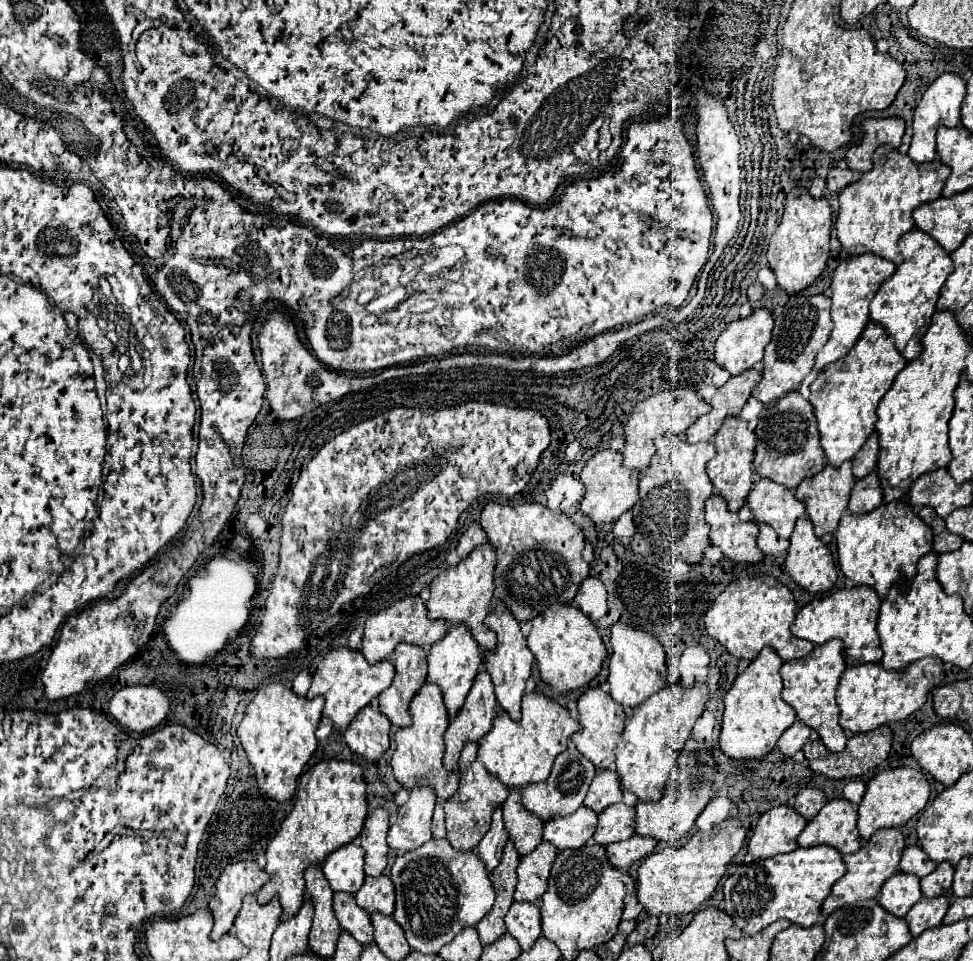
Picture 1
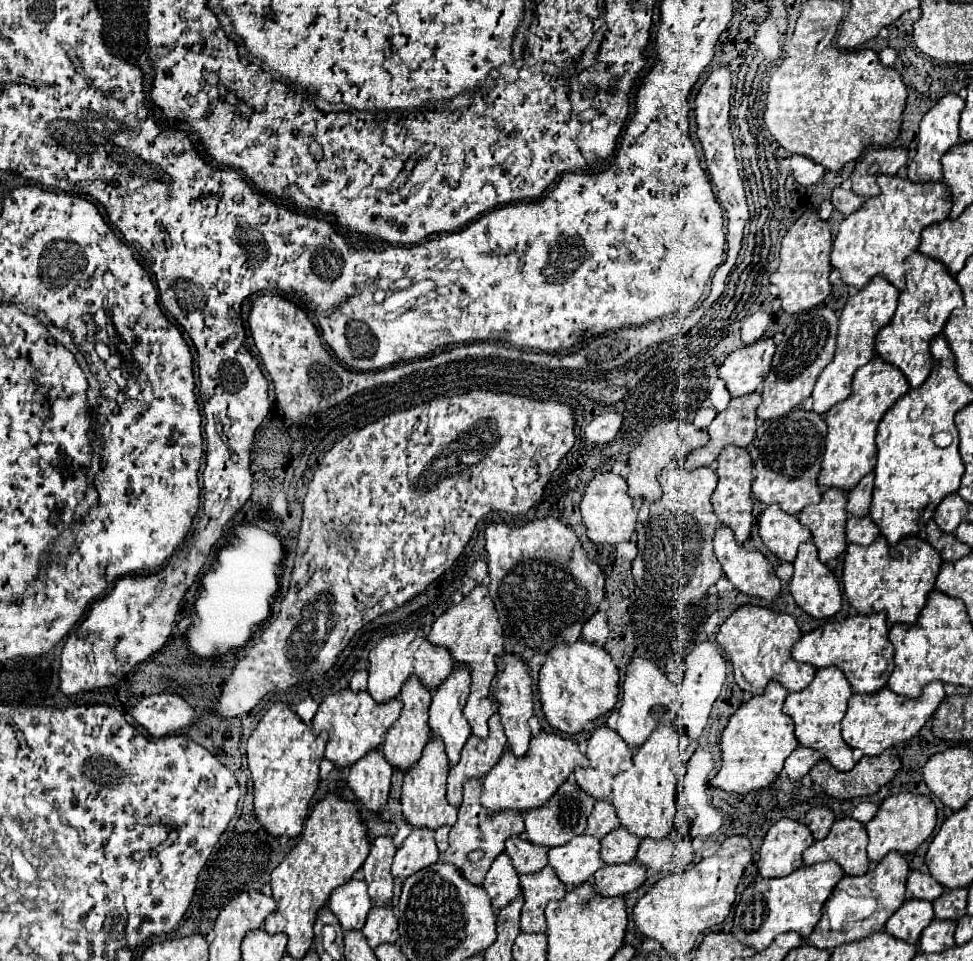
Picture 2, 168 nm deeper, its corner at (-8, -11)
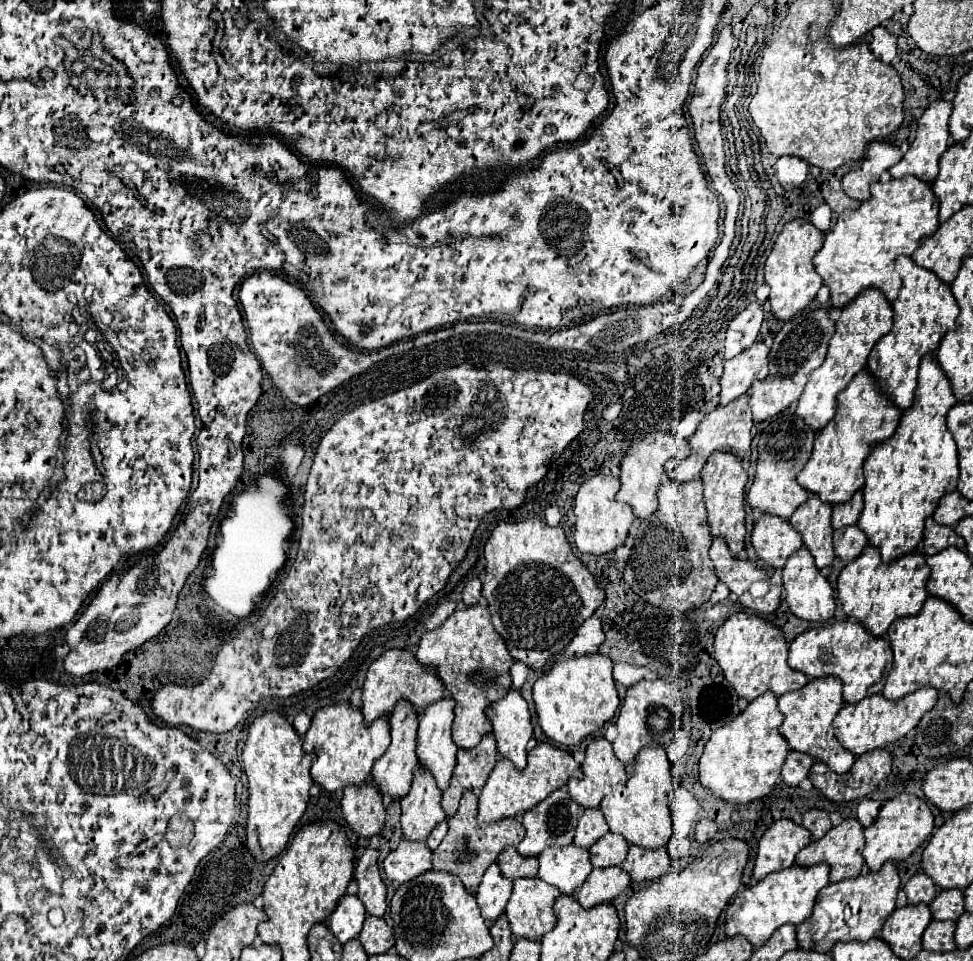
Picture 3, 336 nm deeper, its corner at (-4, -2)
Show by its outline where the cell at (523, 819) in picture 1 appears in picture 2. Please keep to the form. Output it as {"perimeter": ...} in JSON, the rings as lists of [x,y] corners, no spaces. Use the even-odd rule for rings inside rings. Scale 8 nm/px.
{"perimeter":[[[518,836],[506,842],[506,854],[510,856],[512,866],[518,874],[534,874],[546,866],[548,850],[542,850],[542,846],[530,846],[530,842]]]}

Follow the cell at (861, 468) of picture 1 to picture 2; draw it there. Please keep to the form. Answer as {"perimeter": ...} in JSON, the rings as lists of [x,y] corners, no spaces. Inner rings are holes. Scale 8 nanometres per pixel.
{"perimeter":[[[868,474],[868,478],[860,480],[860,484],[848,494],[846,510],[852,516],[866,516],[870,502],[872,502],[872,486],[874,486],[874,474]]]}

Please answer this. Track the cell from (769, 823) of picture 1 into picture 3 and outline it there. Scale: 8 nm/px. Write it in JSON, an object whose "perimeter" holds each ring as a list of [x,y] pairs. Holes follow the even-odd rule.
{"perimeter":[[[778,819],[762,839],[758,841],[758,855],[754,863],[754,879],[760,881],[768,873],[786,869],[794,865],[796,853],[812,841],[812,835],[806,827],[796,825],[790,819]]]}

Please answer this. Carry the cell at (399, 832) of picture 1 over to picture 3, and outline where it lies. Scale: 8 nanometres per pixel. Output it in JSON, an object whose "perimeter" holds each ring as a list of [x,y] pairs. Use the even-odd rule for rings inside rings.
{"perimeter":[[[402,839],[398,849],[394,849],[382,863],[384,873],[394,883],[404,883],[420,873],[432,869],[432,851],[424,841],[406,841]]]}

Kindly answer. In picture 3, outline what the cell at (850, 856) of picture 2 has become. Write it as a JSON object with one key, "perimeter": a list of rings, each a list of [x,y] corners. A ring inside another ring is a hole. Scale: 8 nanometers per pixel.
{"perimeter":[[[844,819],[840,825],[832,827],[822,839],[806,845],[796,855],[796,863],[798,865],[816,865],[816,863],[824,861],[824,863],[830,865],[830,881],[842,881],[842,879],[860,875],[860,869],[864,865],[862,849],[864,849],[864,829],[862,829],[862,825],[856,819]]]}

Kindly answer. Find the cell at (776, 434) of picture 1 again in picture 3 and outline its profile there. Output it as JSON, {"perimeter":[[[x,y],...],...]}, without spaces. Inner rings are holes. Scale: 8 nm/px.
{"perimeter":[[[792,411],[780,413],[776,419],[764,421],[758,427],[762,427],[758,435],[758,465],[756,465],[756,477],[746,495],[746,501],[764,513],[790,519],[796,507],[802,505],[810,495],[806,489],[802,489],[796,483],[796,475],[804,469],[804,465],[808,463],[812,455],[816,431],[810,429],[806,421],[802,421]]]}

